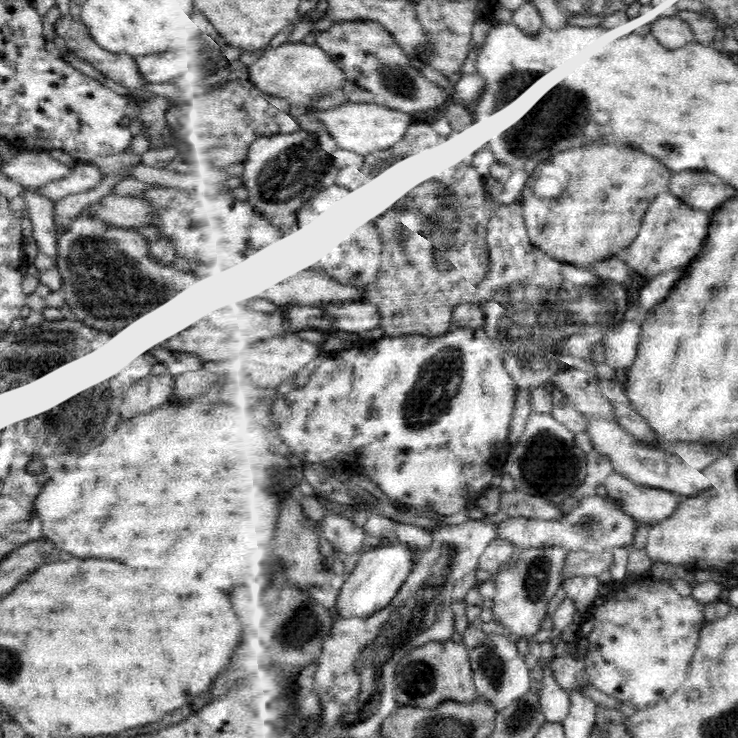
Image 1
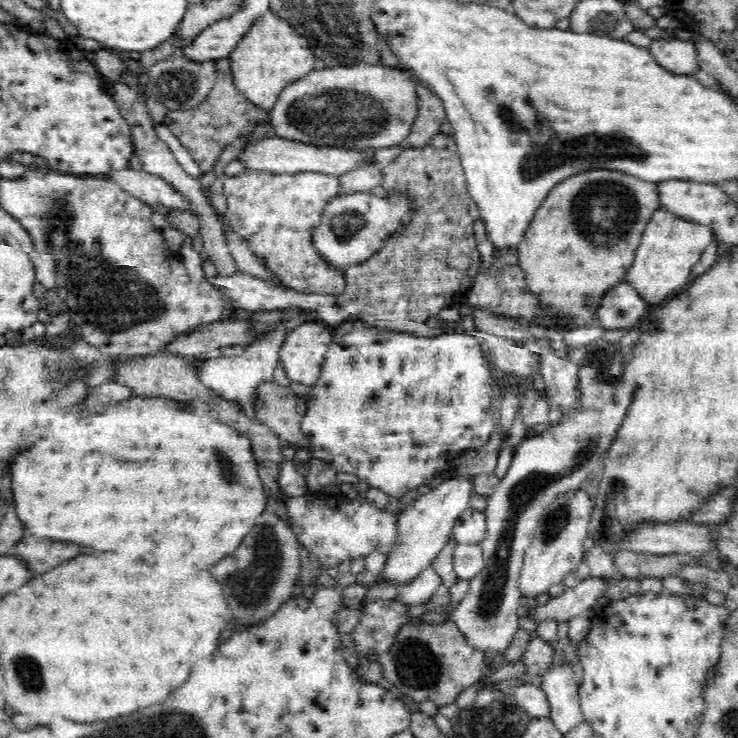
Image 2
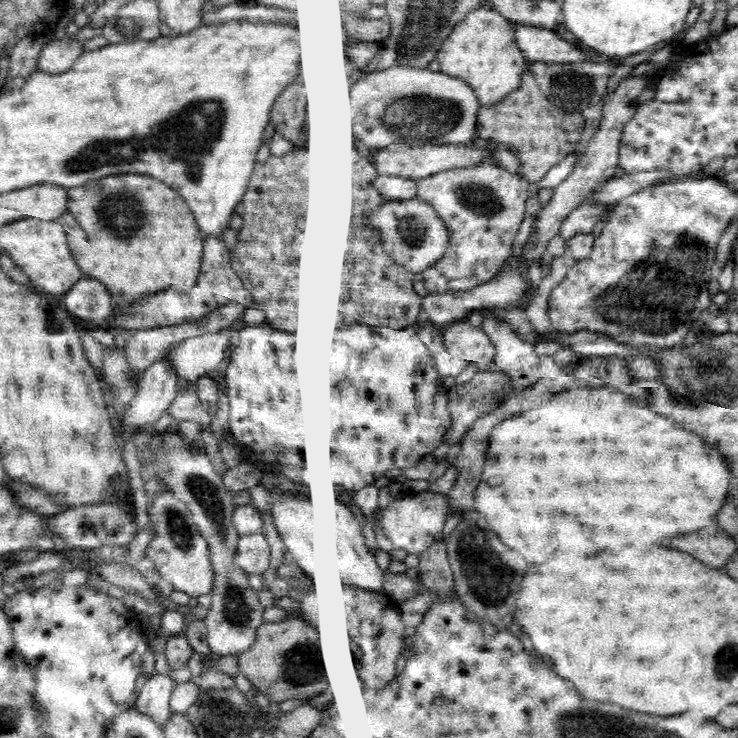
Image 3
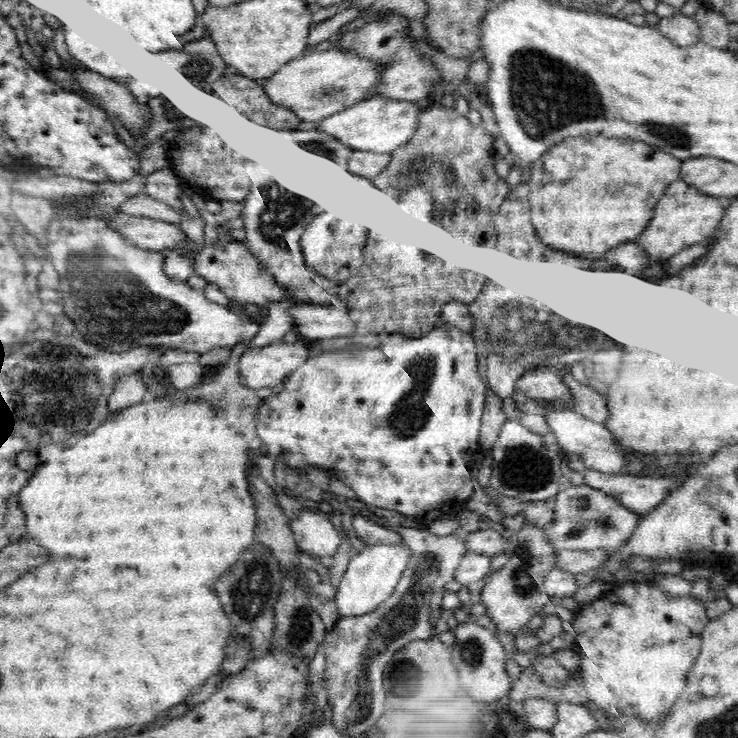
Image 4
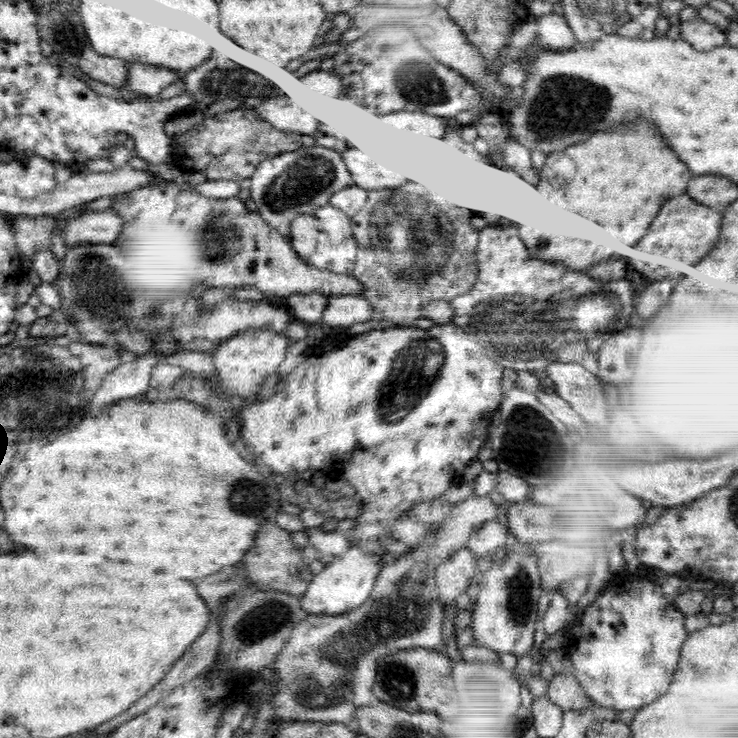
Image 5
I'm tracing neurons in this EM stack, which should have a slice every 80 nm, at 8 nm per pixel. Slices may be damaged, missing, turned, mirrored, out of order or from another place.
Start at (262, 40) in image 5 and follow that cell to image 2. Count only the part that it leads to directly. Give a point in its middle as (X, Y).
(271, 56)

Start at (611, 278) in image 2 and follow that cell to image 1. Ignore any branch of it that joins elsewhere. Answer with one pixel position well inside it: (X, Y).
(608, 189)

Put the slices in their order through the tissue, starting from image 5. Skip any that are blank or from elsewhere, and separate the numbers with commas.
5, 1, 4, 3, 2

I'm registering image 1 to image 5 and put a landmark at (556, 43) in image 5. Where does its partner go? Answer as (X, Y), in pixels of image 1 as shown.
(527, 42)

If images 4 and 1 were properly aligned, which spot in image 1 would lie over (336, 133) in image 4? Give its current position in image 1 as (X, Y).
(318, 130)

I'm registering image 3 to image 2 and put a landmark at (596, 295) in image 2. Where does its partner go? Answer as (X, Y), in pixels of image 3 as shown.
(108, 295)

